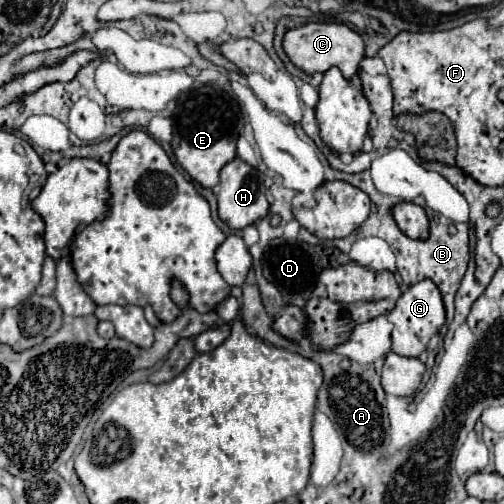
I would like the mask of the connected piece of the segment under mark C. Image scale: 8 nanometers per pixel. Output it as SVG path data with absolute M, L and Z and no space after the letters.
M317 22L317 24L305 24L301 28L293 28L285 34L283 38L283 48L289 56L289 60L301 68L305 74L315 74L315 72L327 72L329 68L339 68L341 74L351 80L353 76L359 74L359 64L365 58L365 42L359 32L351 30L345 24L327 24L327 22Z

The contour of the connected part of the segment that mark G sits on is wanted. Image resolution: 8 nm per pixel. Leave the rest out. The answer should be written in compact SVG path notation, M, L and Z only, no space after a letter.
M421 280L419 284L413 284L399 296L395 308L387 314L387 320L393 324L391 352L399 356L417 358L427 348L431 336L437 334L439 328L445 324L445 308L443 308L439 290L431 280Z

